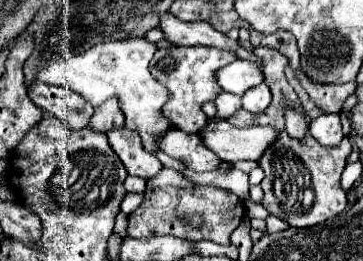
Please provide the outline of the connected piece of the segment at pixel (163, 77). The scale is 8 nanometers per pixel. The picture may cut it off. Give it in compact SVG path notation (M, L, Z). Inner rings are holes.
M185 46L185 48L159 48L151 60L151 74L169 90L169 102L163 106L163 116L171 126L183 132L197 132L209 120L201 106L213 102L223 88L217 84L217 70L237 60L233 52L213 46Z

